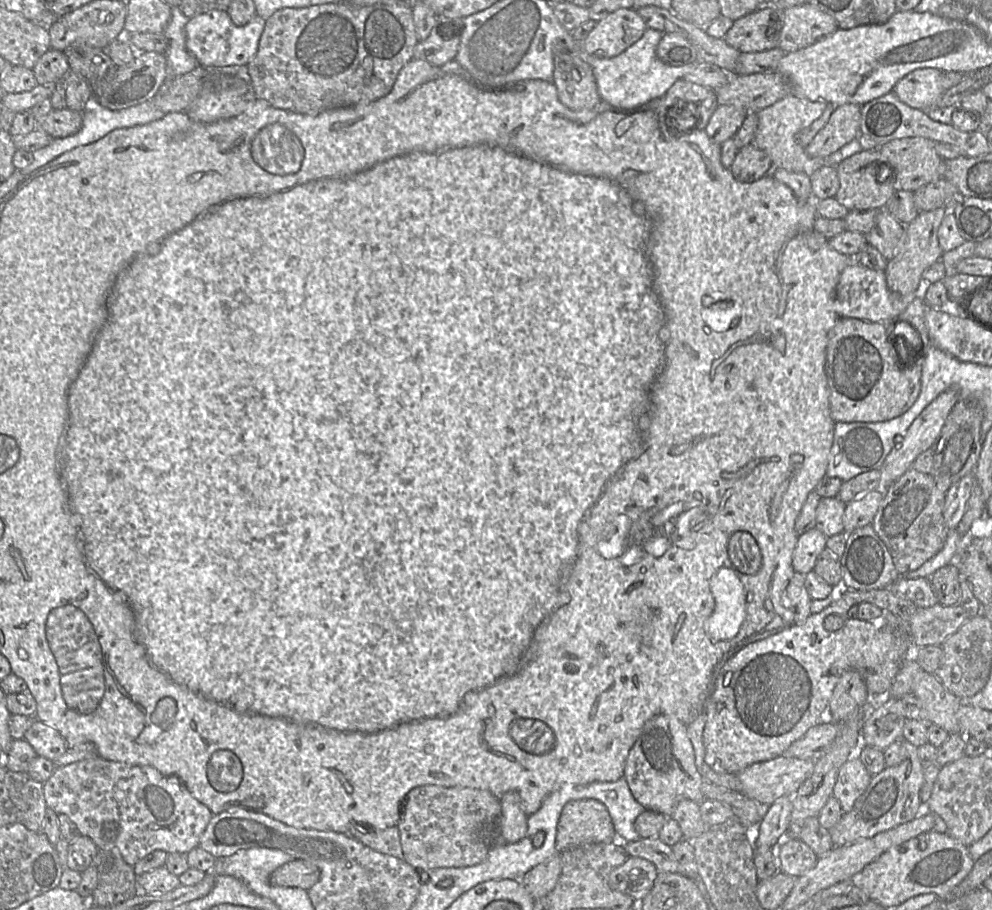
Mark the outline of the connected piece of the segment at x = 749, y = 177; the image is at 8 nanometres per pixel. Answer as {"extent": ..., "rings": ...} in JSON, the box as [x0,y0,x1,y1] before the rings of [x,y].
{"extent":[729,143,773,182],"rings":[[[749,143],[738,150],[729,169],[736,180],[753,182],[771,173],[773,165],[763,150]]]}

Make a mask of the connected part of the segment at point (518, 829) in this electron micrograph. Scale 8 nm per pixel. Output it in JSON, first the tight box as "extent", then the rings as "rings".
{"extent":[498,791,528,843],"rings":[[[508,791],[498,800],[501,805],[500,827],[504,843],[516,843],[526,837],[528,827],[528,816],[520,796],[515,791]]]}

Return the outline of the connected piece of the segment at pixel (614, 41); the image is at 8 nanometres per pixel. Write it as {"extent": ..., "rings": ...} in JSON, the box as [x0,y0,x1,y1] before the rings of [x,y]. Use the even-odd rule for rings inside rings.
{"extent":[581,9,647,58],"rings":[[[618,9],[596,22],[581,47],[596,58],[611,58],[637,42],[647,29],[635,9]]]}

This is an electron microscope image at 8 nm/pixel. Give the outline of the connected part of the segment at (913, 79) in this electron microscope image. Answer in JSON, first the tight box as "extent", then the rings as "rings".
{"extent":[891,69,945,112],"rings":[[[916,69],[900,79],[891,92],[906,105],[927,112],[945,91],[942,75],[939,69]]]}

